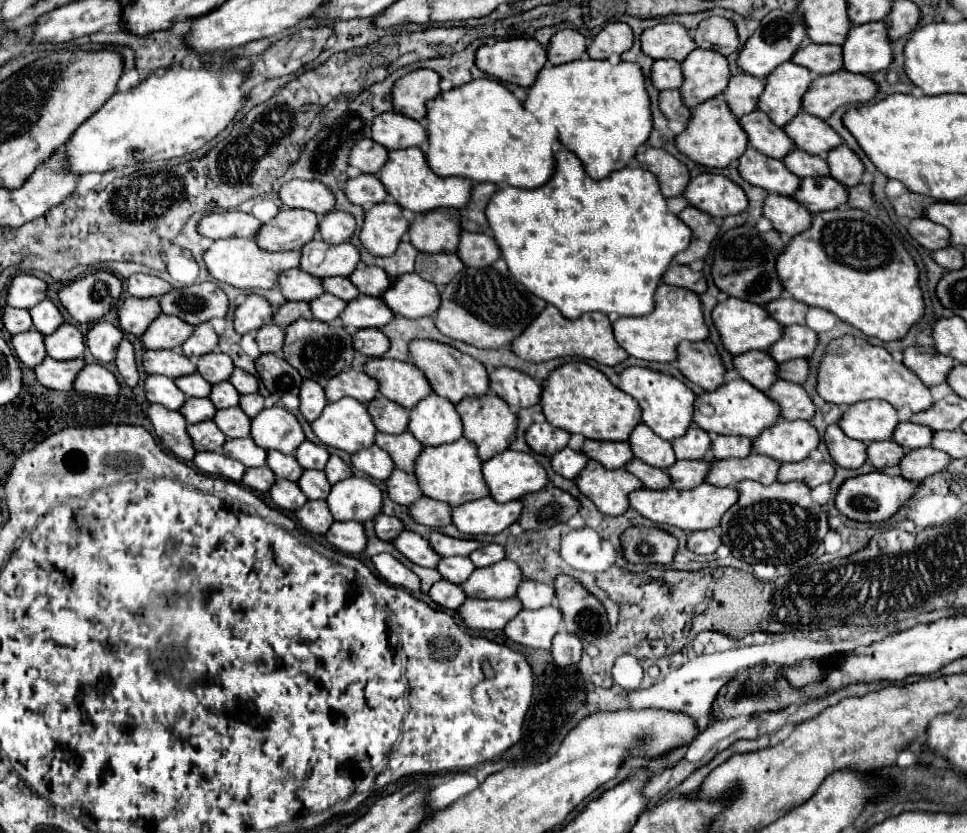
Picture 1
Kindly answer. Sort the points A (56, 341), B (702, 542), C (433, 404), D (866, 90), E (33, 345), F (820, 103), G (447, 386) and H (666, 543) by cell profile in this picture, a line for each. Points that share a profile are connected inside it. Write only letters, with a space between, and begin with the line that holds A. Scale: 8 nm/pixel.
A
B
C
D F
E
G
H

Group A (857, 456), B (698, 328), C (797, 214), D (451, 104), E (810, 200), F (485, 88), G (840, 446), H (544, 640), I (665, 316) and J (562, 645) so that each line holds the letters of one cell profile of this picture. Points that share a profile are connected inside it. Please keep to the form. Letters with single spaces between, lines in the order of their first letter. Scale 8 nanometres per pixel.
A G
B I
C
D F
E
H
J

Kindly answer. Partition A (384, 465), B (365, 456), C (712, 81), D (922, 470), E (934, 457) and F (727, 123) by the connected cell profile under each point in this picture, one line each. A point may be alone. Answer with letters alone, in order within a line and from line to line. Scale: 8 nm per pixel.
A B
C
D E
F

